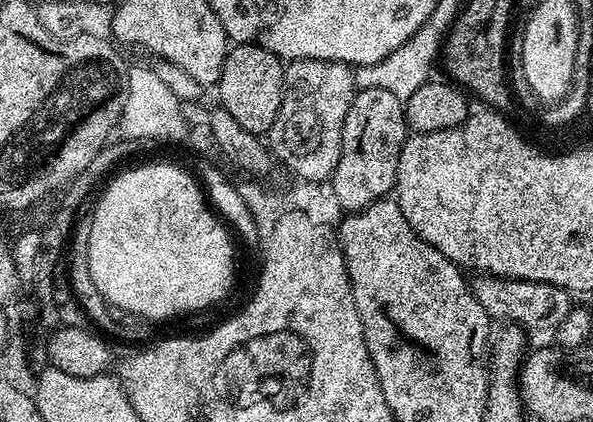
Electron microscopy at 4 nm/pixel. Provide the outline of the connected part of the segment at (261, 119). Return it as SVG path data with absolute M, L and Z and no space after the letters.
M239 43L230 46L223 61L223 73L215 85L215 92L221 98L220 106L243 129L252 135L264 136L271 129L279 113L285 88L285 63L275 53L263 49L257 43Z

